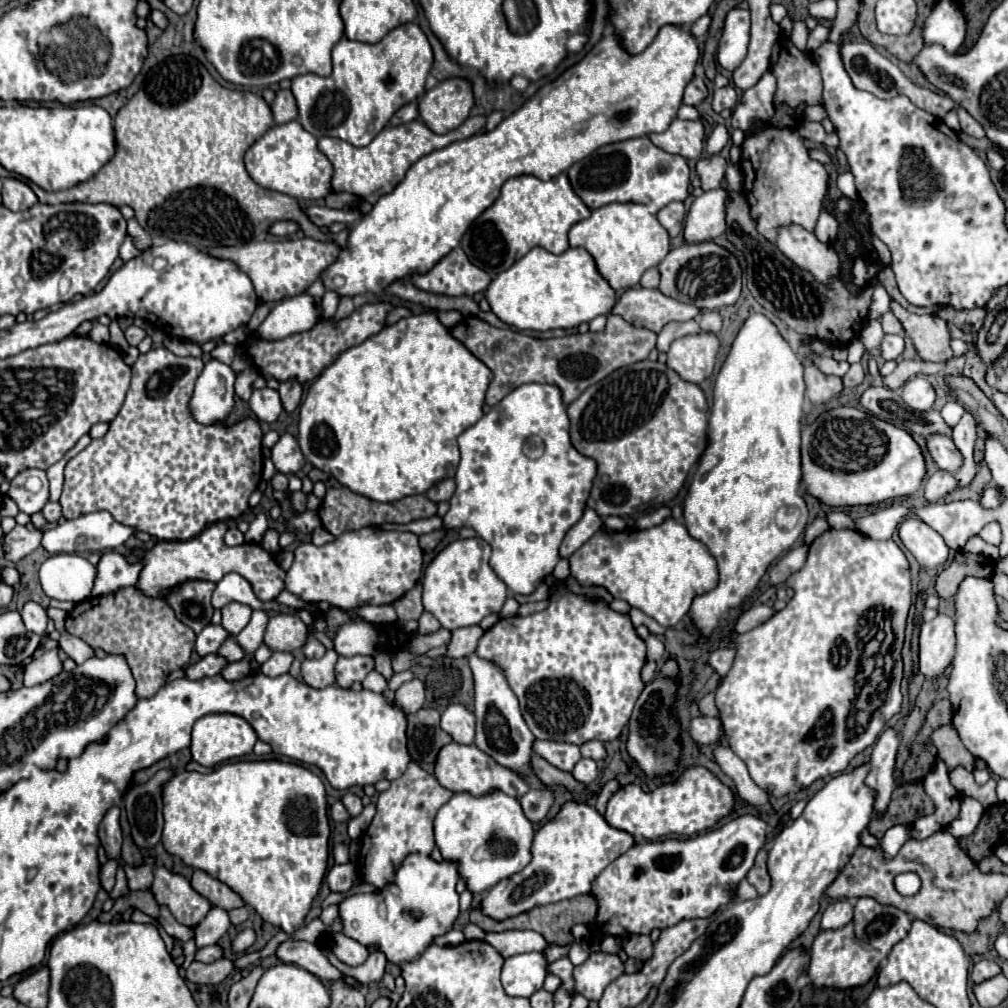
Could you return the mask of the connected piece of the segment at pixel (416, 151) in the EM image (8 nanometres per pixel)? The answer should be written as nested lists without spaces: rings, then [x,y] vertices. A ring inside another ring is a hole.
[[[473,115],[469,117],[461,127],[437,135],[429,127],[425,127],[423,121],[415,119],[413,123],[407,125],[387,125],[367,147],[353,147],[351,143],[343,139],[333,139],[333,137],[321,137],[319,139],[319,149],[325,153],[325,157],[333,165],[333,177],[331,177],[331,187],[335,193],[351,193],[361,197],[363,201],[375,205],[381,195],[387,195],[397,187],[397,183],[405,177],[407,169],[423,155],[443,149],[449,143],[455,143],[459,139],[467,139],[475,133],[479,133],[485,127],[485,117],[483,115]]]

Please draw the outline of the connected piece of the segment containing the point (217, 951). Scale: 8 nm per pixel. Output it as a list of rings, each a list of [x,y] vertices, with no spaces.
[[[207,945],[207,947],[197,949],[195,959],[197,959],[197,961],[203,961],[203,963],[211,963],[211,961],[221,959],[223,955],[225,955],[225,953],[223,953],[223,949],[221,949],[219,945]]]

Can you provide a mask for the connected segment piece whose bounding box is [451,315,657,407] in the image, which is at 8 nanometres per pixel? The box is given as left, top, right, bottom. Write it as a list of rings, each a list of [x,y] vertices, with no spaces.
[[[609,315],[607,329],[601,333],[587,331],[557,339],[535,339],[513,329],[497,329],[479,317],[465,317],[459,325],[453,327],[451,333],[493,371],[493,381],[489,383],[485,397],[485,403],[489,407],[497,405],[505,395],[509,395],[509,391],[517,389],[523,383],[555,385],[561,389],[563,403],[569,405],[589,385],[605,379],[609,373],[647,359],[657,339],[653,331],[637,329],[617,315]]]

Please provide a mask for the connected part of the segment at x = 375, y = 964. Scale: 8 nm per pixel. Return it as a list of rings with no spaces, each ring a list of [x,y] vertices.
[[[329,945],[322,948],[323,953],[329,959],[330,963],[349,977],[357,979],[357,983],[361,983],[365,989],[371,989],[373,985],[377,985],[381,979],[383,979],[383,973],[385,973],[385,965],[387,965],[387,959],[383,953],[379,953],[377,949],[369,949],[369,959],[357,967],[350,967],[340,960],[332,952]]]

